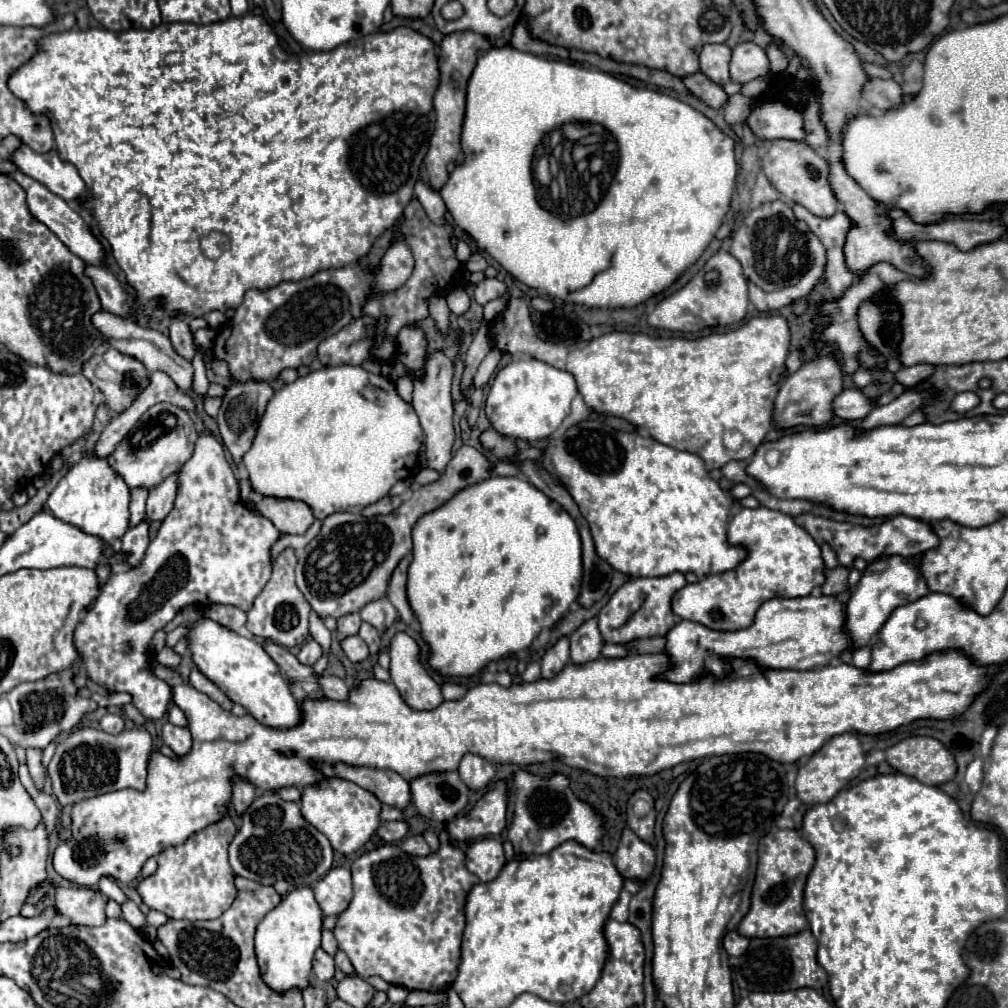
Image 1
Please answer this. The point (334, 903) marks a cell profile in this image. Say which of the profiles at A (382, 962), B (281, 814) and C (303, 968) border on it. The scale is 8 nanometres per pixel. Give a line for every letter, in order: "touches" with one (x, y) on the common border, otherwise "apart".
A: touches (352, 891)
B: touches (321, 877)
C: touches (317, 901)

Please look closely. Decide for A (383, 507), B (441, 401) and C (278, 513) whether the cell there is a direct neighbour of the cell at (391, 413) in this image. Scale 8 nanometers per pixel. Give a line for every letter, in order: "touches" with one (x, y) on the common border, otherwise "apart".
A: touches (373, 502)
B: touches (419, 422)
C: touches (295, 499)

